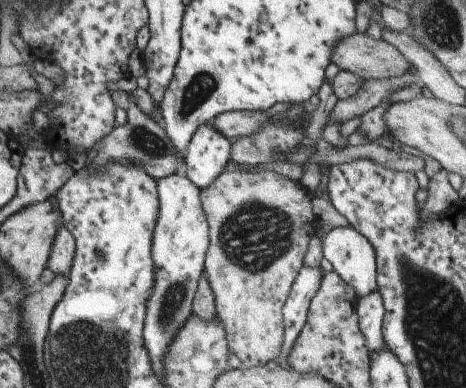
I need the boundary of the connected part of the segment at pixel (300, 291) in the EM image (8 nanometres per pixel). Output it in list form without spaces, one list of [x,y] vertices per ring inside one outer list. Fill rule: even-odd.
[[[305,265],[292,284],[288,299],[282,310],[284,320],[282,353],[276,360],[278,366],[284,369],[291,370],[291,366],[288,364],[288,354],[301,329],[305,326],[311,299],[321,288],[323,275],[324,271],[320,266],[308,267]]]

